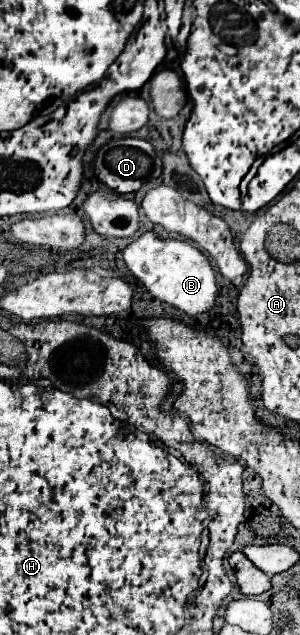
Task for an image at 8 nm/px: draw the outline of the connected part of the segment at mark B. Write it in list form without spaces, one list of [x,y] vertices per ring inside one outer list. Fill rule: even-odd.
[[[146,232],[124,250],[124,262],[154,298],[178,308],[188,318],[198,318],[200,314],[212,310],[216,300],[214,268],[190,242],[160,238],[156,232]]]

